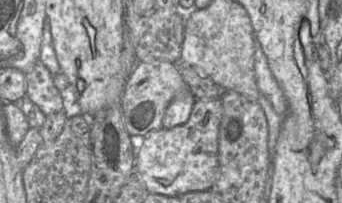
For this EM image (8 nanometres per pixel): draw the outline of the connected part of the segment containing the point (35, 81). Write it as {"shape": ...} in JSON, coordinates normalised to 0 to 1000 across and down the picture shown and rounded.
{"shape":[[[117,300],[73,365],[76,473],[140,571],[184,542],[184,488],[155,404],[155,365]]]}

